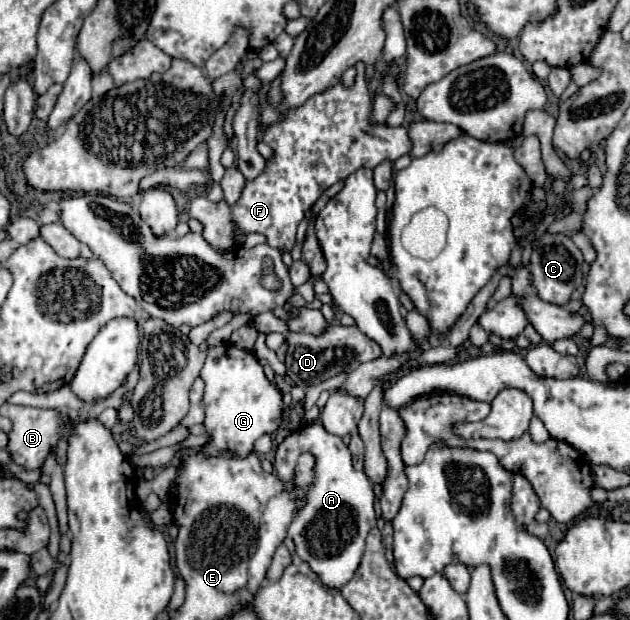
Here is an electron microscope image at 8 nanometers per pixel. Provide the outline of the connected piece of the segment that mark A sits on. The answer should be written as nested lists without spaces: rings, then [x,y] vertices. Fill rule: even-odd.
[[[307,424],[297,428],[277,446],[273,466],[285,486],[293,486],[295,462],[303,452],[311,452],[317,458],[315,482],[307,492],[305,506],[297,512],[289,526],[289,536],[299,558],[319,574],[321,582],[325,586],[341,588],[353,578],[365,550],[365,538],[377,522],[373,508],[373,484],[365,474],[353,468],[349,448],[341,438],[329,434],[321,424]]]

